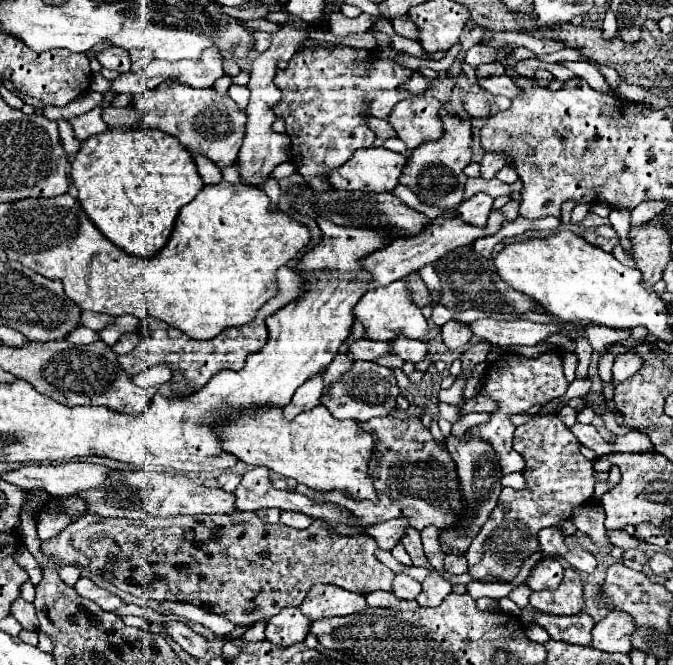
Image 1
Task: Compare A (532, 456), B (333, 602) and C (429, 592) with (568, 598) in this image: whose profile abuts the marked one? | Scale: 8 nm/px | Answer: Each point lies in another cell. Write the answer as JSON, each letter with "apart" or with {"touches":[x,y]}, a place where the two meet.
{"A":"apart","B":"apart","C":"apart"}

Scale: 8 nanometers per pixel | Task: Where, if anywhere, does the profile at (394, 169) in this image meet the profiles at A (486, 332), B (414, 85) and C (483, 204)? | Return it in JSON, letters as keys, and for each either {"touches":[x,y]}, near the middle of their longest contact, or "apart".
{"A":"apart","B":"apart","C":"apart"}

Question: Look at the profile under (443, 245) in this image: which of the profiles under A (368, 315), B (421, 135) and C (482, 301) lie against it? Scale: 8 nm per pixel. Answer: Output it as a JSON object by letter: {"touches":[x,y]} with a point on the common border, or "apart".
{"A":{"touches":[387,284]},"B":"apart","C":{"touches":[454,249]}}

